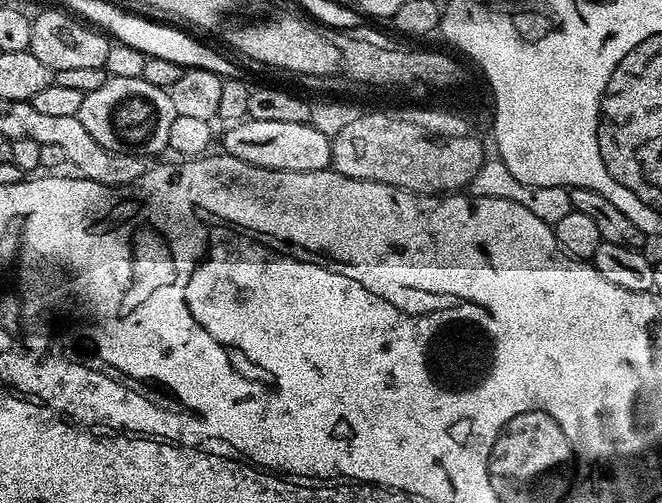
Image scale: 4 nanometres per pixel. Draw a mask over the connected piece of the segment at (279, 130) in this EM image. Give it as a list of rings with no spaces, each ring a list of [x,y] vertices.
[[[242,119],[229,123],[224,132],[223,151],[250,166],[287,172],[313,172],[328,168],[332,162],[332,142],[311,122],[262,122]]]

